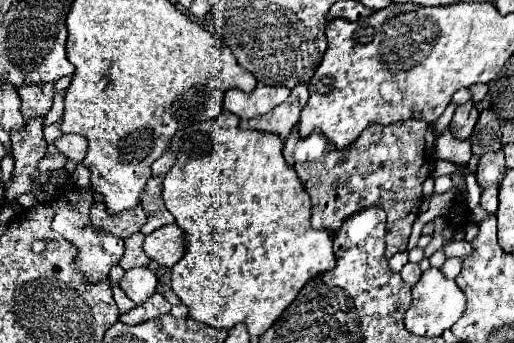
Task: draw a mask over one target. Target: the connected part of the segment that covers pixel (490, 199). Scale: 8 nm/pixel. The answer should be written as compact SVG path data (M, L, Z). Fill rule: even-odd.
M492 186L492 188L482 190L480 206L482 206L486 212L496 212L496 208L498 208L498 186Z

